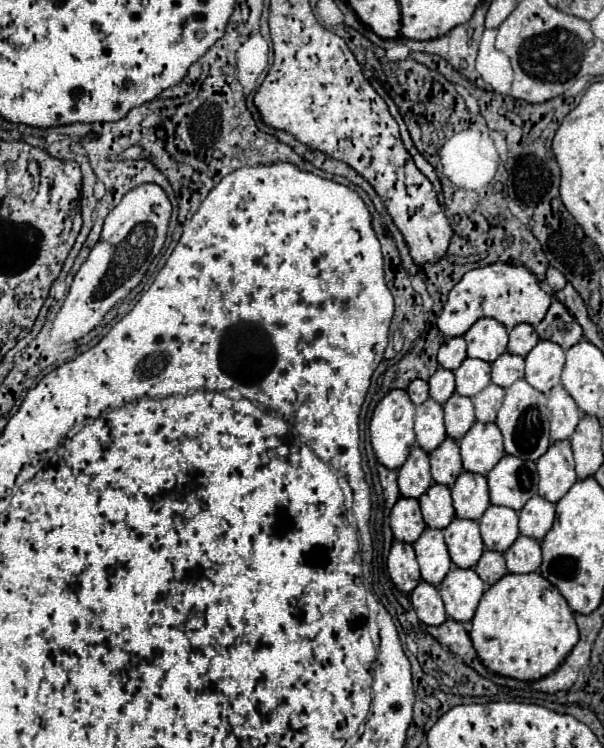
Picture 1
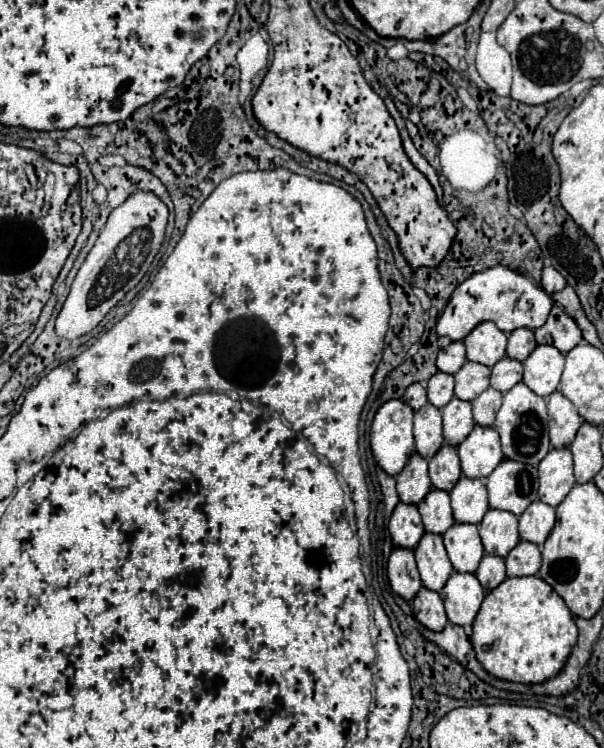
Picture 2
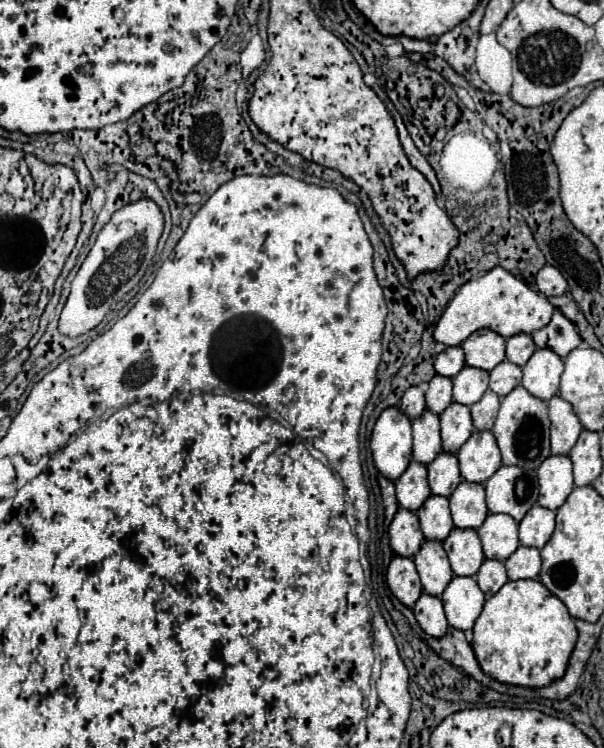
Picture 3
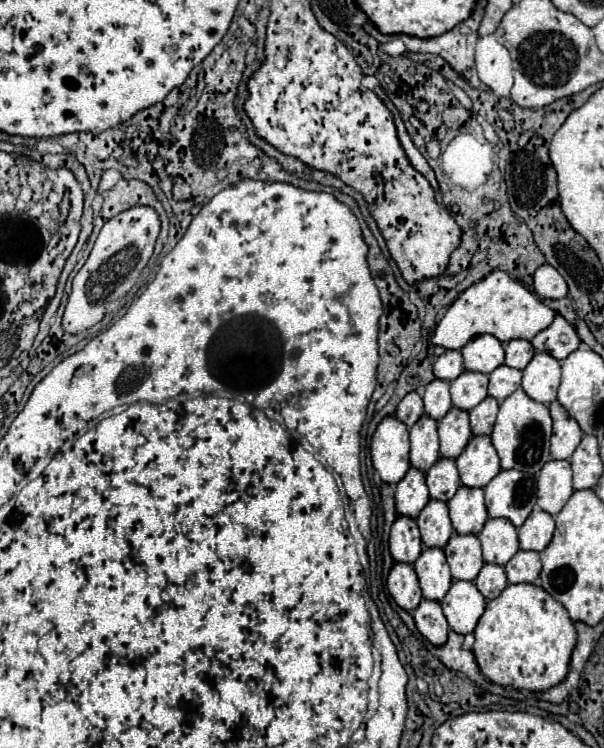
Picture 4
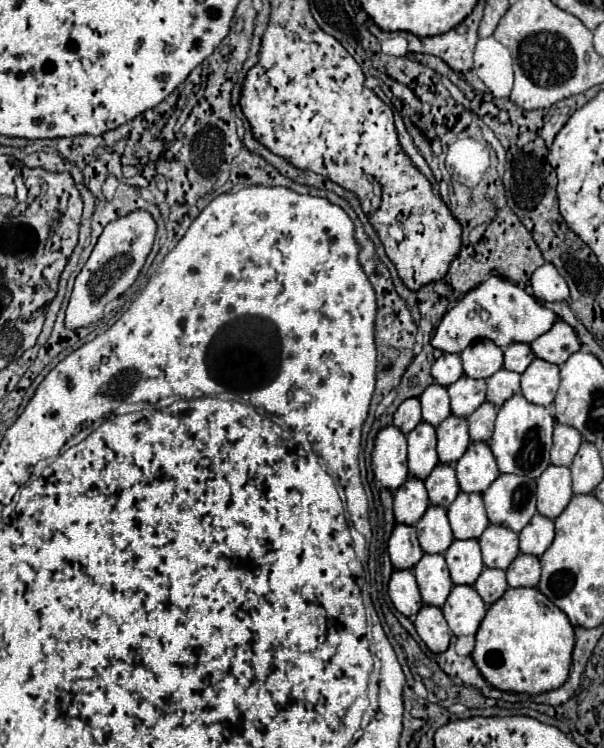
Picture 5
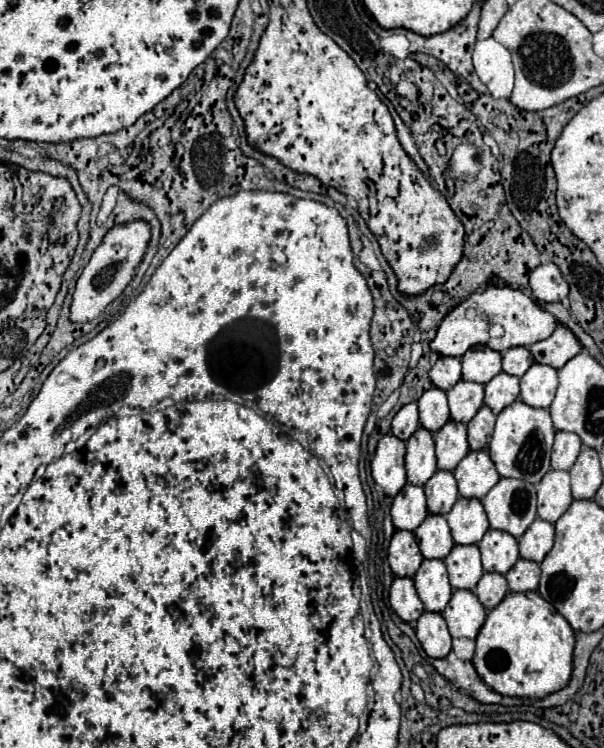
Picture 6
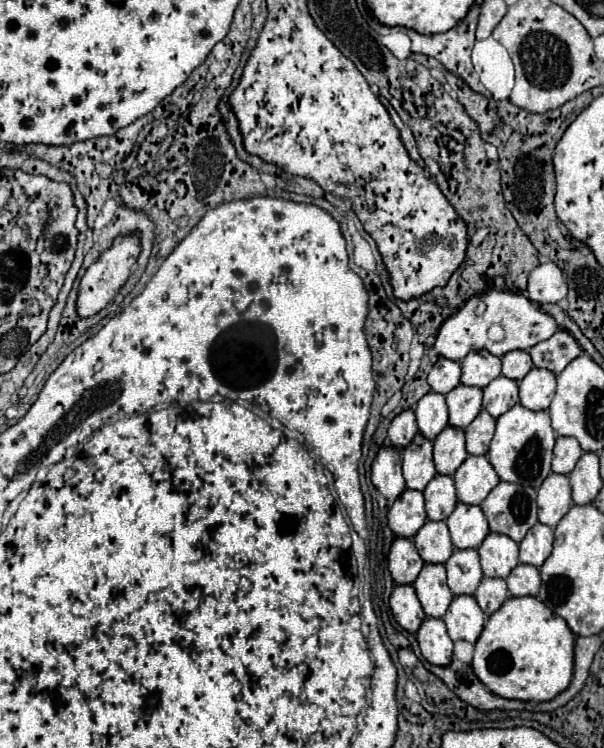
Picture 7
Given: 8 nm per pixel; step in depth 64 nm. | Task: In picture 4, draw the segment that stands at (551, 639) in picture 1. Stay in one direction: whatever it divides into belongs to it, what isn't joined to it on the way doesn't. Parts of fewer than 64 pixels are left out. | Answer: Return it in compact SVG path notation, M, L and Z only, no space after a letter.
M508 584L500 592L500 596L486 604L486 610L474 628L474 636L476 644L472 652L488 680L500 686L512 686L516 690L524 688L532 692L548 690L560 684L560 680L564 680L564 676L568 674L572 650L576 646L576 630L566 608L560 602L556 602L542 586L536 584Z

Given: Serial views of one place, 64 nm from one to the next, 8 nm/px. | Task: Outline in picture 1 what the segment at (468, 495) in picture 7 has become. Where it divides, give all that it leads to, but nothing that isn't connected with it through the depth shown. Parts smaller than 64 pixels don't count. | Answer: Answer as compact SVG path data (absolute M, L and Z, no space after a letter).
M474 422L474 426L458 440L462 464L468 472L488 474L504 456L502 432L494 422Z

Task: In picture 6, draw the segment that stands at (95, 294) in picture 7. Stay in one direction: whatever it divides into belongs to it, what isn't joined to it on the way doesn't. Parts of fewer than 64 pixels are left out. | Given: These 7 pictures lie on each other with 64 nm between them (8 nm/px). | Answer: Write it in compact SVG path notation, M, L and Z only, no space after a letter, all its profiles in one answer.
M130 220L112 226L108 230L108 234L102 238L102 244L94 250L90 262L76 280L70 306L70 322L84 324L96 320L104 312L104 308L124 292L124 288L132 282L134 270L138 268L138 264L146 254L148 242L150 242L150 224L146 220Z

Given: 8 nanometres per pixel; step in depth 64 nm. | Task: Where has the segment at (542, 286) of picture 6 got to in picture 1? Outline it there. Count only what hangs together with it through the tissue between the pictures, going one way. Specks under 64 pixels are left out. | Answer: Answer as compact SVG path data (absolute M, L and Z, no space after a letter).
M548 268L548 272L546 272L546 282L550 284L550 288L552 288L554 292L558 292L558 290L562 290L562 288L566 286L566 278L564 278L556 268Z

